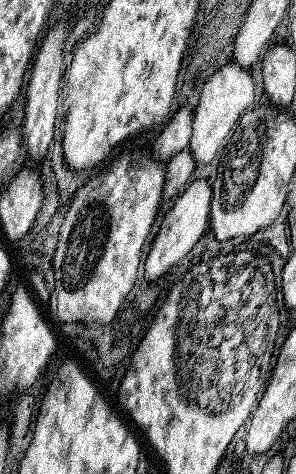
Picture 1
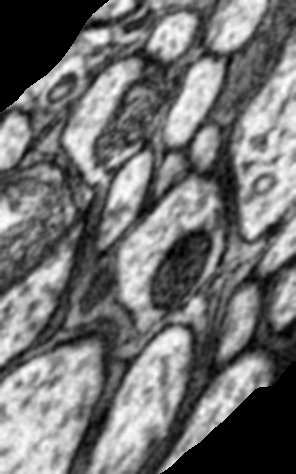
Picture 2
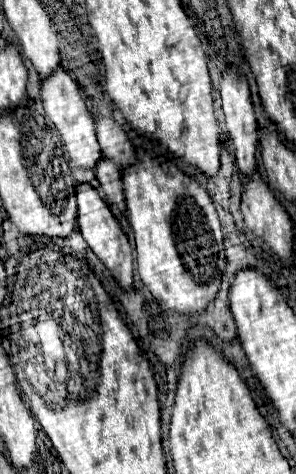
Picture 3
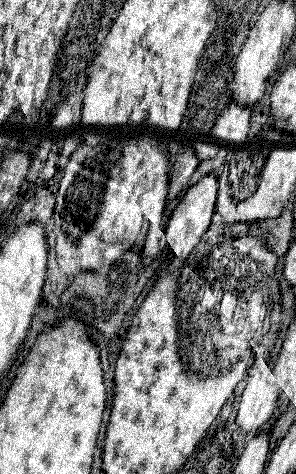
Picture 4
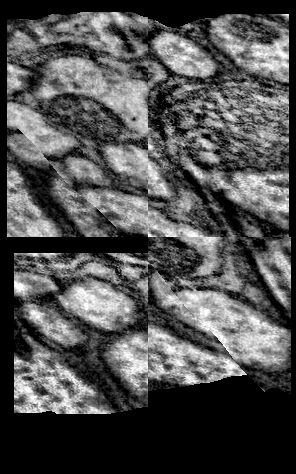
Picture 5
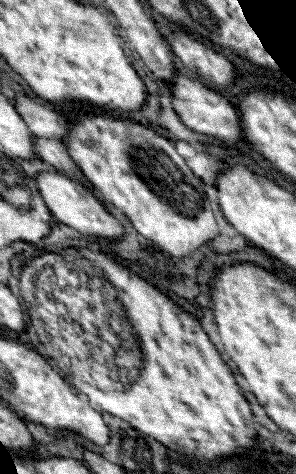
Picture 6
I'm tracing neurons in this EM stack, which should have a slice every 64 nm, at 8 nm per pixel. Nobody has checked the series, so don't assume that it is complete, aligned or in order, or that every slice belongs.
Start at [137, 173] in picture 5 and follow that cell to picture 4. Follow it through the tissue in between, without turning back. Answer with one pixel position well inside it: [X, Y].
[188, 222]

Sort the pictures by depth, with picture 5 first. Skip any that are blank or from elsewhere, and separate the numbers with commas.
5, 6, 1, 3, 2, 4

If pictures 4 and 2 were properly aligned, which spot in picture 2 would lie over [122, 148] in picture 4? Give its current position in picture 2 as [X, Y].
[219, 210]

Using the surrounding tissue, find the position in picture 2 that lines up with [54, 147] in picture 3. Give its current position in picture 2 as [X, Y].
[167, 99]

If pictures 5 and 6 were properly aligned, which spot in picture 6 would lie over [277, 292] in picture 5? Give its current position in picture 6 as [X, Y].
[258, 273]

